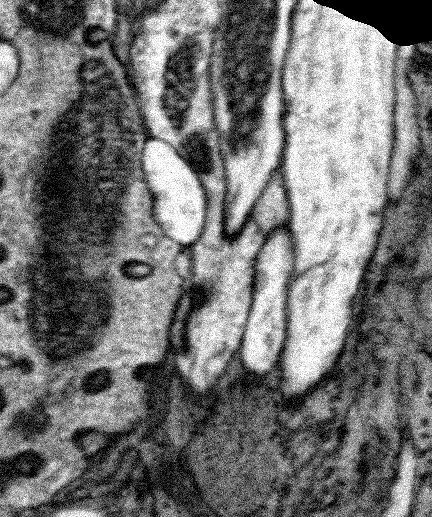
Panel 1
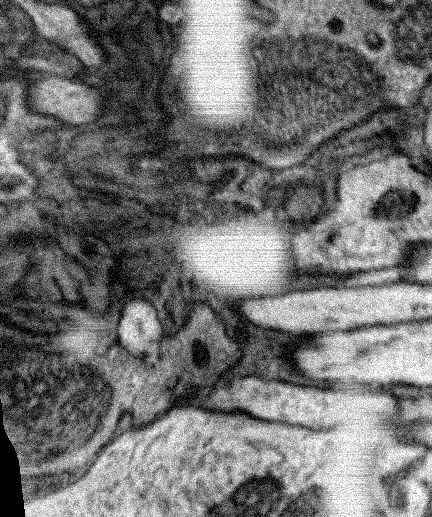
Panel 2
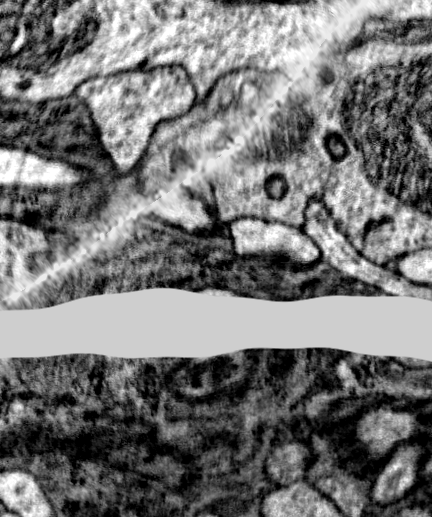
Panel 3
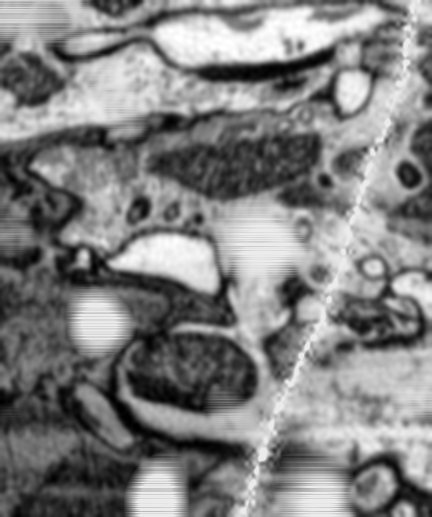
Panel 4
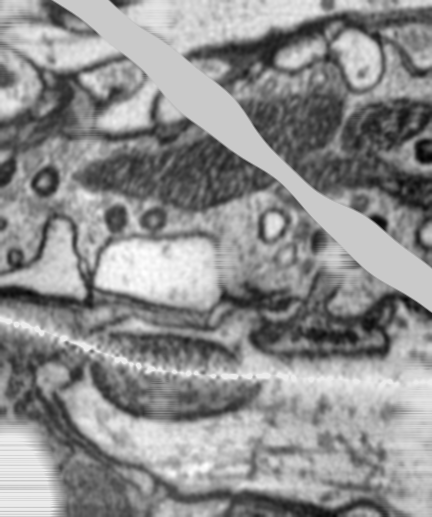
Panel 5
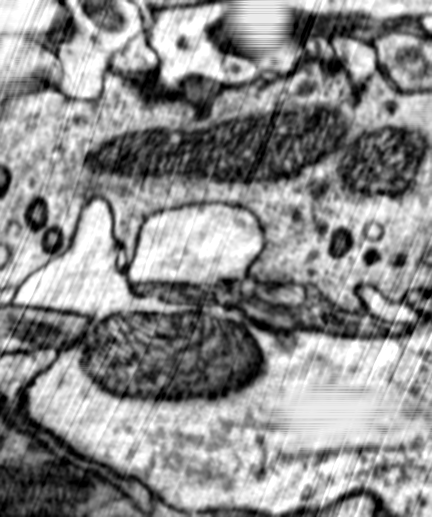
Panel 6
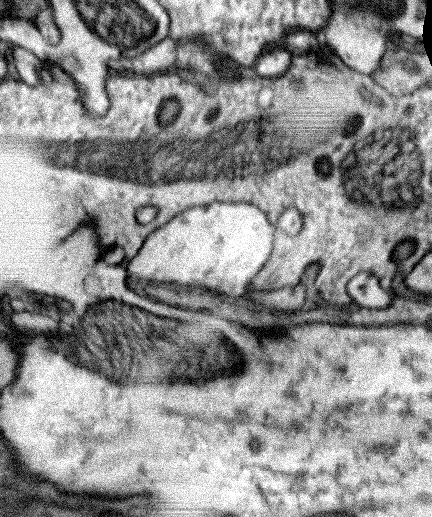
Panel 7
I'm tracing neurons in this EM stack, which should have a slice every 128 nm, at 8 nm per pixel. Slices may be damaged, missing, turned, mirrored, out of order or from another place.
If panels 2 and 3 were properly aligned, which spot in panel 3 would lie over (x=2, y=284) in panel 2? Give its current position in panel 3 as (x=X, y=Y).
(x=427, y=233)

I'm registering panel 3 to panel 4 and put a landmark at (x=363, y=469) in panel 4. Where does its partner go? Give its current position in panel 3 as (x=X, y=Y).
(x=365, y=496)

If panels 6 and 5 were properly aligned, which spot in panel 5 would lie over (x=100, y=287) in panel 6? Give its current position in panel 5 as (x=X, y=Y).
(x=74, y=295)

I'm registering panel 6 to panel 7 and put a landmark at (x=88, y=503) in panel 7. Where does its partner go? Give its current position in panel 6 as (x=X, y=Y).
(x=72, y=494)

